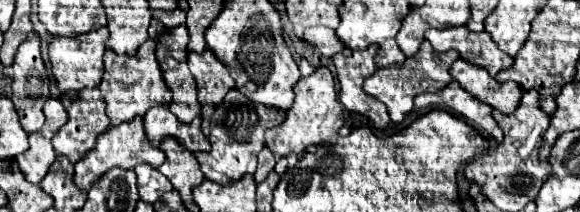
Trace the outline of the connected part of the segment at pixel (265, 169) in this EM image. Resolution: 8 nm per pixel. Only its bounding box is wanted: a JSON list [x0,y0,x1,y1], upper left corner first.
[253,148,277,182]

